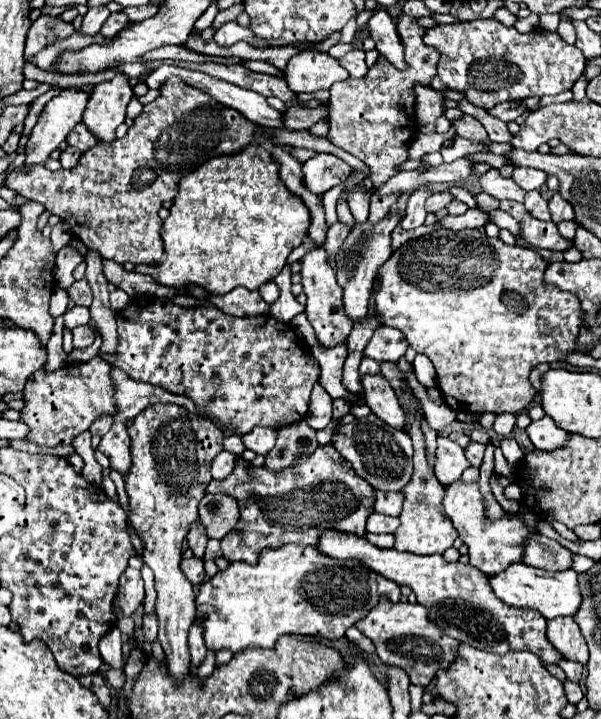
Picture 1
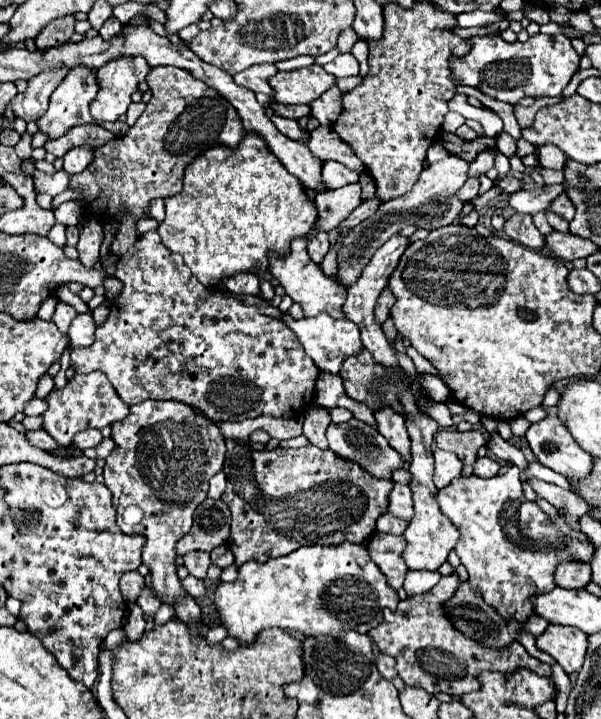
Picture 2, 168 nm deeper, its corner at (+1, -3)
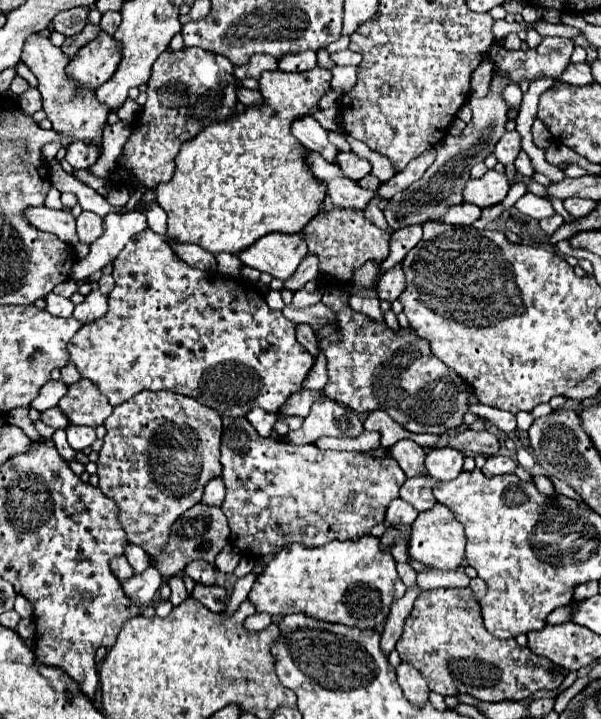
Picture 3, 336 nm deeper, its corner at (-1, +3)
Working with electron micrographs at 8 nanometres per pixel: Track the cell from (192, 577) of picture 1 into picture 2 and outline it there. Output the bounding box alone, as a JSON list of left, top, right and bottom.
[181,576,207,598]

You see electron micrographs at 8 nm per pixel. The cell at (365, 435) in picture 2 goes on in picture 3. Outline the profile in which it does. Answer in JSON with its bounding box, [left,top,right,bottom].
[281,396,363,444]

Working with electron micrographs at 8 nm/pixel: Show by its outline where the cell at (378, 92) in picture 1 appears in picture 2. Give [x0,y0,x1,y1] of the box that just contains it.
[335,2,469,202]

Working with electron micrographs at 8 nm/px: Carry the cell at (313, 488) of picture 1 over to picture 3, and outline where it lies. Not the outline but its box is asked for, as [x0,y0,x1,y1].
[221,418,405,558]

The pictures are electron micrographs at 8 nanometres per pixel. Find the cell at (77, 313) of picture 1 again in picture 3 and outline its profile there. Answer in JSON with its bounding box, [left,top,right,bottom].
[47,294,75,318]

